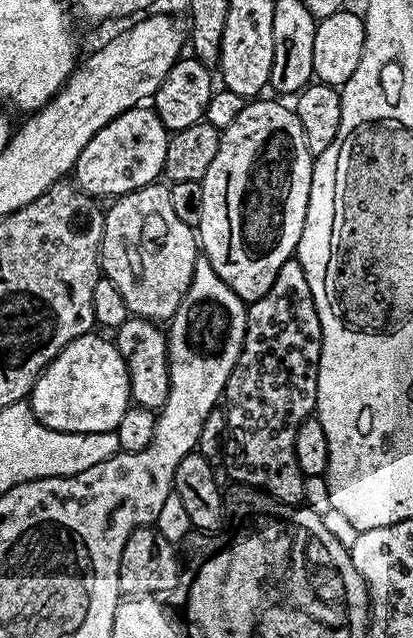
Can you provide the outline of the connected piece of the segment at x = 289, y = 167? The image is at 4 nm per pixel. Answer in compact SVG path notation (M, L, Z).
M256 98L251 102L245 103L244 109L236 115L234 122L230 127L223 129L220 134L220 145L218 154L214 154L214 162L210 162L210 170L206 170L203 180L200 181L202 186L202 222L198 229L198 244L202 249L203 259L214 266L214 274L238 294L245 302L251 302L262 298L270 286L274 286L274 278L278 278L278 270L282 270L282 262L293 259L296 255L296 247L302 238L302 226L306 222L306 206L310 202L310 182L312 181L312 165L314 157L312 152L306 146L306 134L302 134L302 122L298 122L295 111L288 108L279 99L264 100L265 98Z

